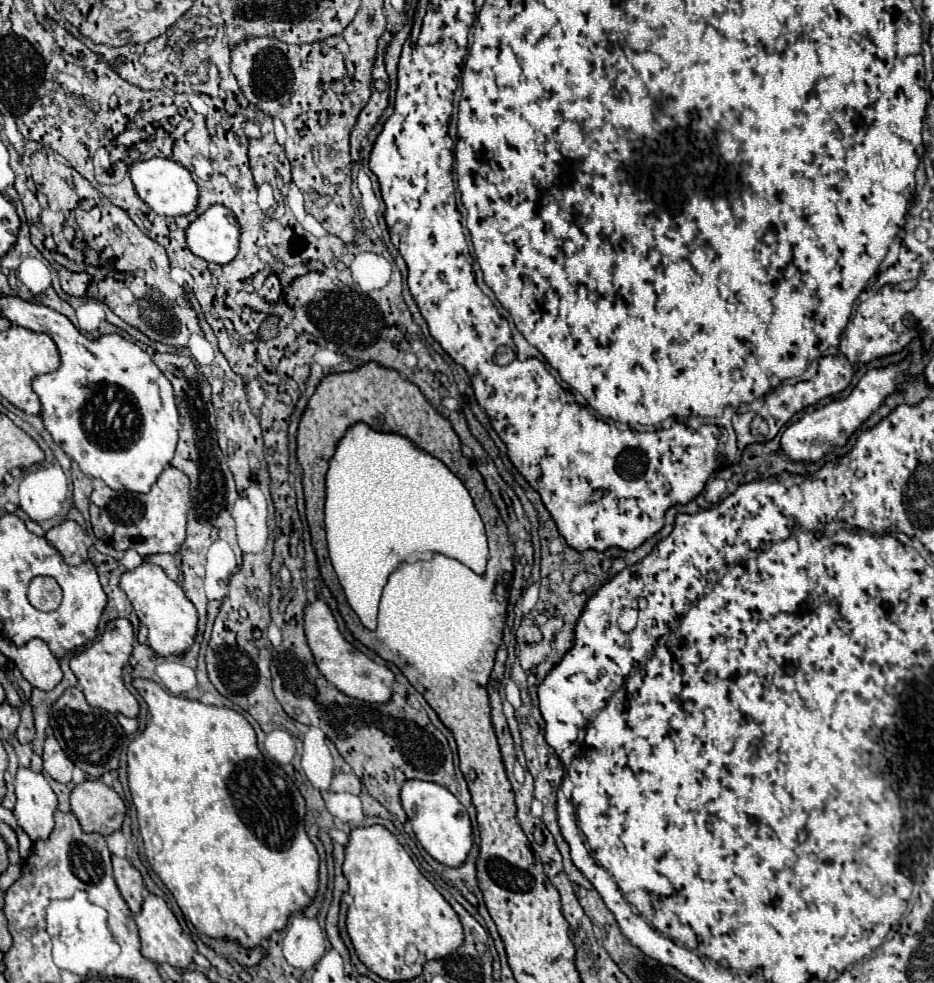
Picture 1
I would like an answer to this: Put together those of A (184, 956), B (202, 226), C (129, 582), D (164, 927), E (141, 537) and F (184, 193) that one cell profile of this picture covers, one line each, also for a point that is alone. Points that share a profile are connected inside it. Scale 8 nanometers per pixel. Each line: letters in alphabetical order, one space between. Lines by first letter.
A D
B
C
E
F

